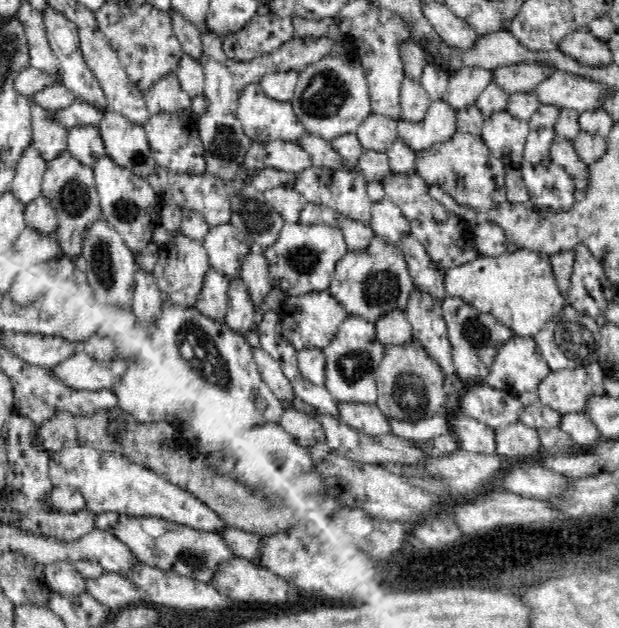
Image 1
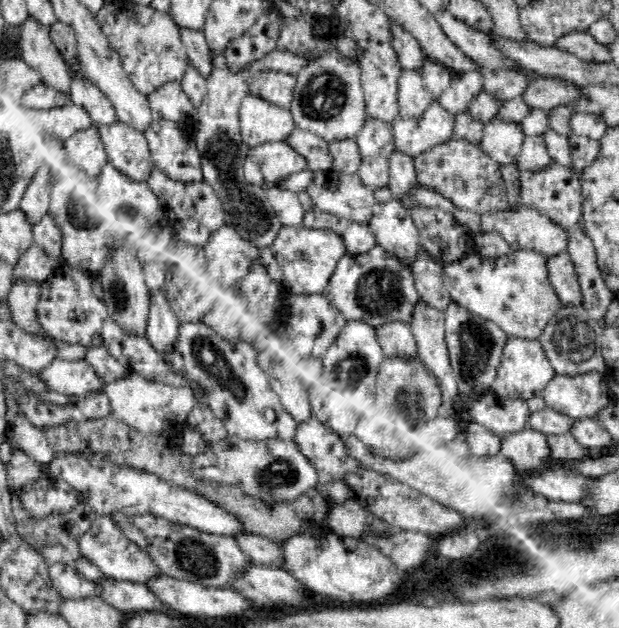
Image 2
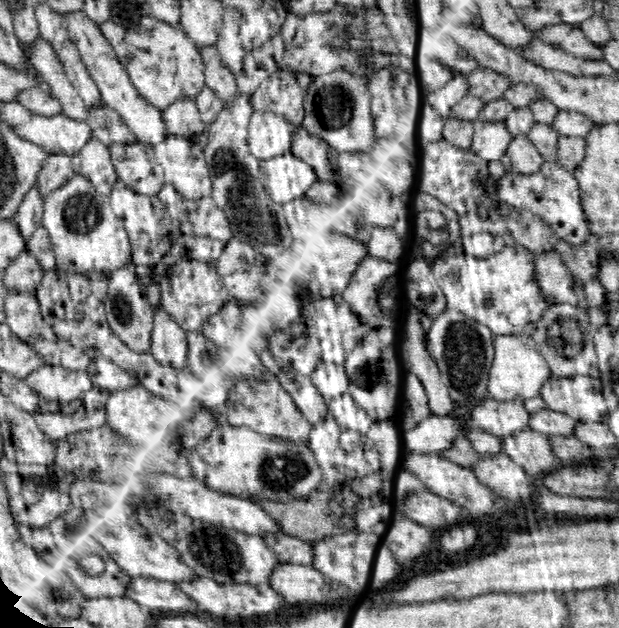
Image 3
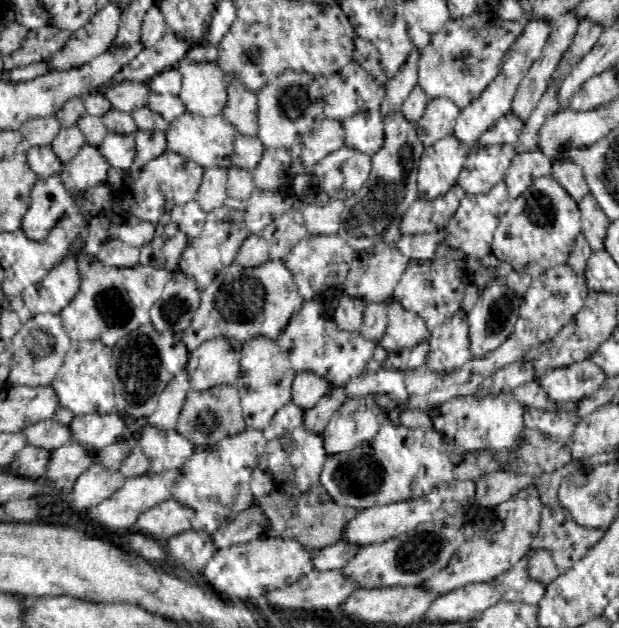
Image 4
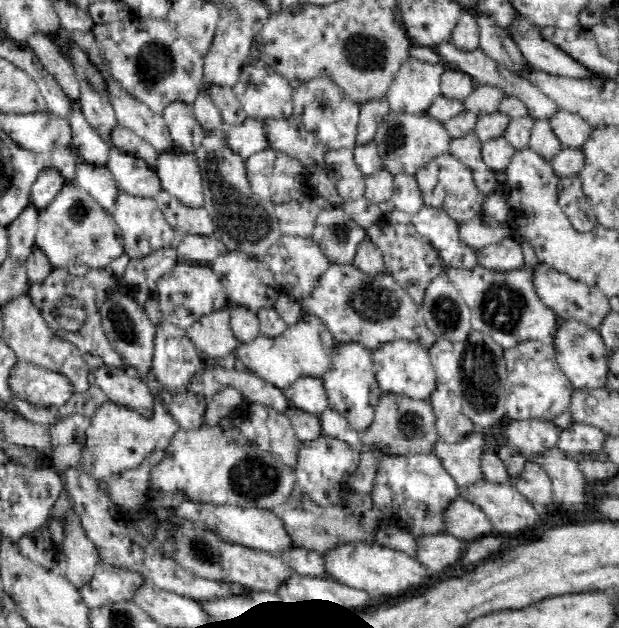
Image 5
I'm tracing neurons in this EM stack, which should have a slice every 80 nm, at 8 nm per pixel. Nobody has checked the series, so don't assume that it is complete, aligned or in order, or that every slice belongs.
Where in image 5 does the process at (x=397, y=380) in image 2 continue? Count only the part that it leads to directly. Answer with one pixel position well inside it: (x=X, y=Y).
(x=401, y=426)

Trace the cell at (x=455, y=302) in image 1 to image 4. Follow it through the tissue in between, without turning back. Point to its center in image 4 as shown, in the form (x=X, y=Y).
(x=142, y=364)

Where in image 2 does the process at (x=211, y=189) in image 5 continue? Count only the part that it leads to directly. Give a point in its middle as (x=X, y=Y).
(x=221, y=155)

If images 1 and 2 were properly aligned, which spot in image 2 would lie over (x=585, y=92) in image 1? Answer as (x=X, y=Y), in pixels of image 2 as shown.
(x=586, y=93)

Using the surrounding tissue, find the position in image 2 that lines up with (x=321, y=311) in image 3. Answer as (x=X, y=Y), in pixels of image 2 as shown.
(x=299, y=309)

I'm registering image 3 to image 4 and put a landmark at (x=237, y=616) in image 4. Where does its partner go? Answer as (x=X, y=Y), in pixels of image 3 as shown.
(x=372, y=609)

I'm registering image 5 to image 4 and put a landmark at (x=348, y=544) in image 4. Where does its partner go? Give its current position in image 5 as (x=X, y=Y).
(x=270, y=544)

